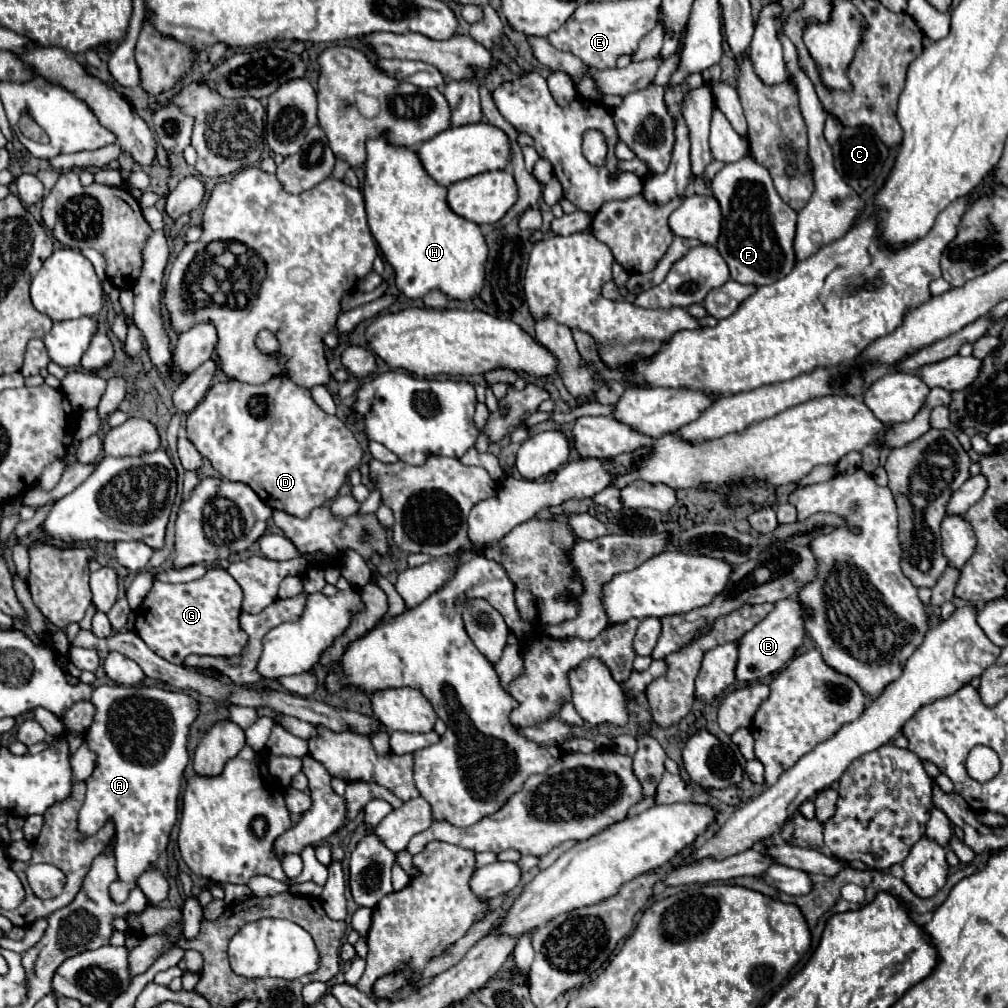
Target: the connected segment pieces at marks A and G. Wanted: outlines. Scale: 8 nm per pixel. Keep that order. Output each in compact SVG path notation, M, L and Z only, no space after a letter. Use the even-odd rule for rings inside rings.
M98 686L92 692L92 704L96 706L96 716L86 732L84 740L98 754L96 768L86 780L88 792L86 802L80 810L78 832L84 838L94 836L104 824L104 818L112 818L118 828L122 828L122 852L116 852L118 878L110 884L110 898L122 904L134 888L138 876L150 868L150 864L168 846L170 832L178 820L178 794L182 772L188 764L188 730L198 716L198 702L182 692L168 692L156 686Z
M208 570L200 580L186 584L154 582L150 594L136 610L136 634L160 658L182 666L190 654L240 656L248 634L240 626L242 588L226 570Z

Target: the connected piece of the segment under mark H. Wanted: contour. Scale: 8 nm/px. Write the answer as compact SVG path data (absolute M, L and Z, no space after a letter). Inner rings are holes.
M388 132L378 138L366 140L366 162L364 162L364 200L368 226L378 242L382 254L392 264L396 272L396 286L408 298L422 298L426 292L438 288L450 298L468 300L482 290L484 284L484 264L486 264L486 240L480 226L452 212L446 202L448 188L438 184L422 166L418 152L406 146L396 146L390 142Z

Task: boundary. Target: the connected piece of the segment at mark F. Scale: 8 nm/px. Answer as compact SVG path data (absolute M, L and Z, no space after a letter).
M748 152L734 164L726 164L712 178L712 192L722 206L722 234L716 248L722 252L730 274L740 284L774 284L796 266L794 236L796 212L778 196L768 170Z

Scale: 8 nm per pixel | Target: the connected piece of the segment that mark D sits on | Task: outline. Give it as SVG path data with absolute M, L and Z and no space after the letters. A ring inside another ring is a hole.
M274 378L270 380L268 384L262 384L262 386L250 386L250 384L240 384L236 380L228 380L228 382L218 382L210 388L210 392L204 396L204 400L198 404L198 408L194 408L190 414L188 414L188 420L186 420L186 432L188 432L188 440L198 448L198 452L210 460L210 464L214 466L216 472L220 472L226 480L232 480L232 482L244 482L248 484L270 508L274 510L284 510L296 518L306 518L310 516L310 512L316 508L316 506L322 506L326 504L328 500L332 500L340 486L344 484L346 480L346 474L356 468L362 460L362 448L358 444L358 440L354 438L354 434L346 428L346 424L338 418L338 416L330 416L326 414L324 410L320 410L312 398L310 398L310 390L306 388L298 388L296 384L292 384L288 378Z

